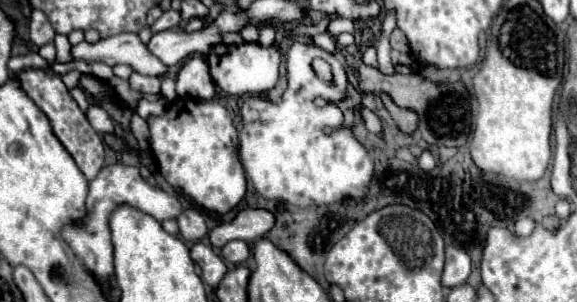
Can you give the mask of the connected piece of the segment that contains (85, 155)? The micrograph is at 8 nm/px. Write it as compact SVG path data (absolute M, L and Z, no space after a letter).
M24 69L16 77L20 79L24 91L30 95L30 99L48 115L56 137L68 149L68 153L72 155L72 159L76 161L76 165L80 167L80 171L86 175L88 181L92 181L98 175L98 171L102 169L102 165L104 165L102 135L98 135L98 131L94 131L90 127L86 115L80 111L80 107L76 105L76 101L72 99L72 95L68 93L68 89L64 87L62 79L56 73L48 71L48 69Z

